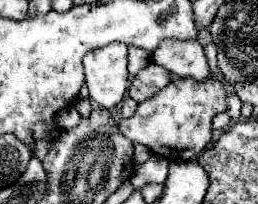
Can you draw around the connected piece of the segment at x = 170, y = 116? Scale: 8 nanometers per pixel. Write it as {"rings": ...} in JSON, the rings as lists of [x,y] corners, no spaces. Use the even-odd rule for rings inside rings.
{"rings":[[[176,79],[160,95],[138,105],[136,113],[128,119],[122,119],[118,129],[134,143],[146,145],[152,153],[168,161],[188,161],[196,159],[204,147],[212,141],[210,121],[214,115],[224,111],[226,89],[224,83],[216,79],[196,81],[196,79]]]}

